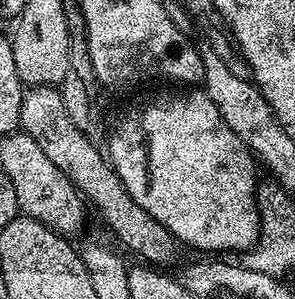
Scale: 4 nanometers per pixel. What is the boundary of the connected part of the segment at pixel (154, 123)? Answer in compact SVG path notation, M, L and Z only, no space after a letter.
M180 88L177 94L164 94L161 98L156 98L153 102L144 102L141 106L136 106L133 110L128 110L120 118L120 123L112 130L112 135L108 138L108 150L106 146L106 157L116 170L116 175L122 180L126 192L162 224L176 238L177 242L185 247L193 246L196 250L240 250L247 252L252 249L252 245L260 239L260 213L256 207L256 188L258 177L256 178L257 163L254 161L253 153L248 149L247 144L234 134L230 125L222 118L205 91L200 88Z

